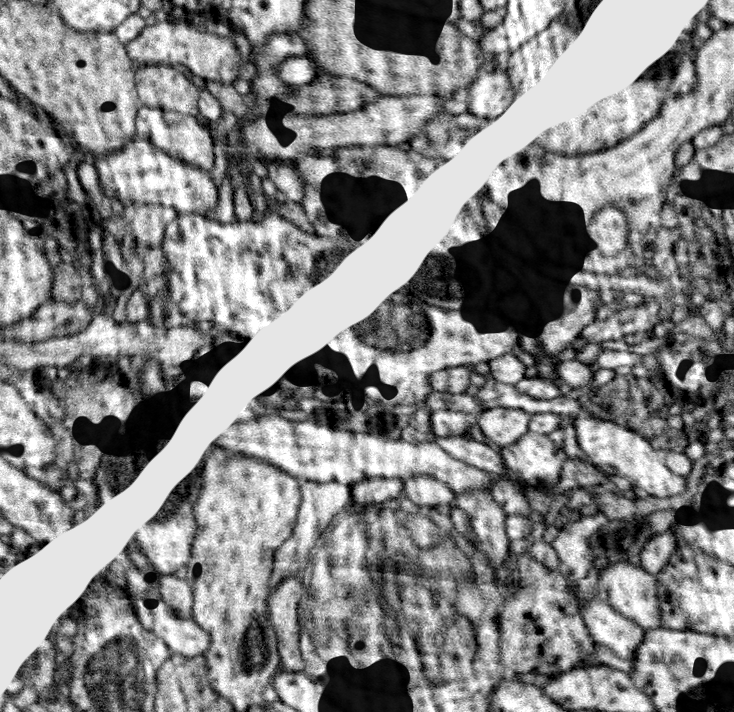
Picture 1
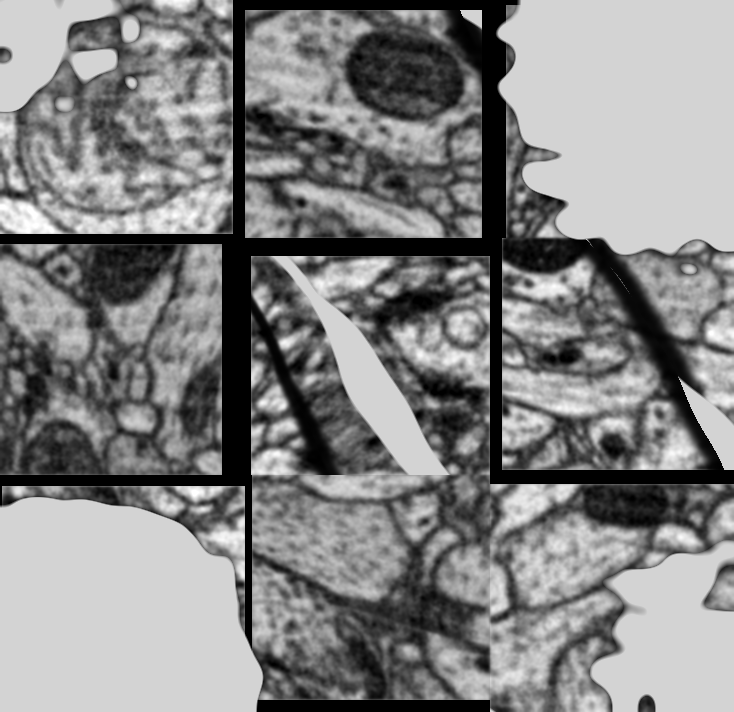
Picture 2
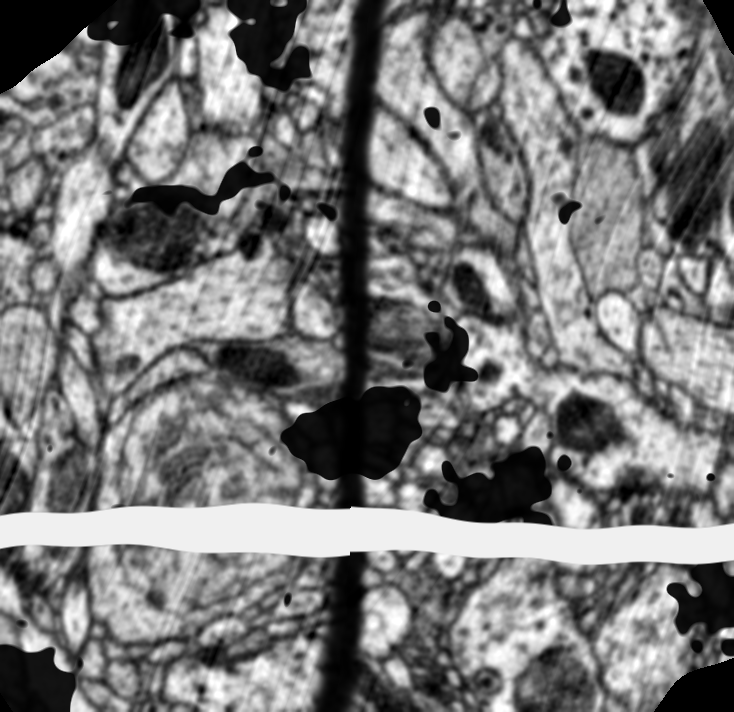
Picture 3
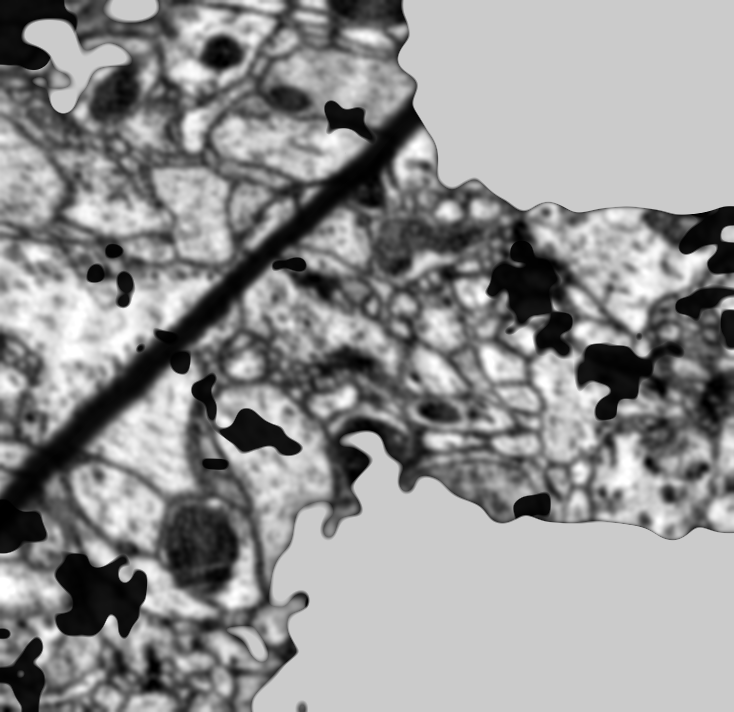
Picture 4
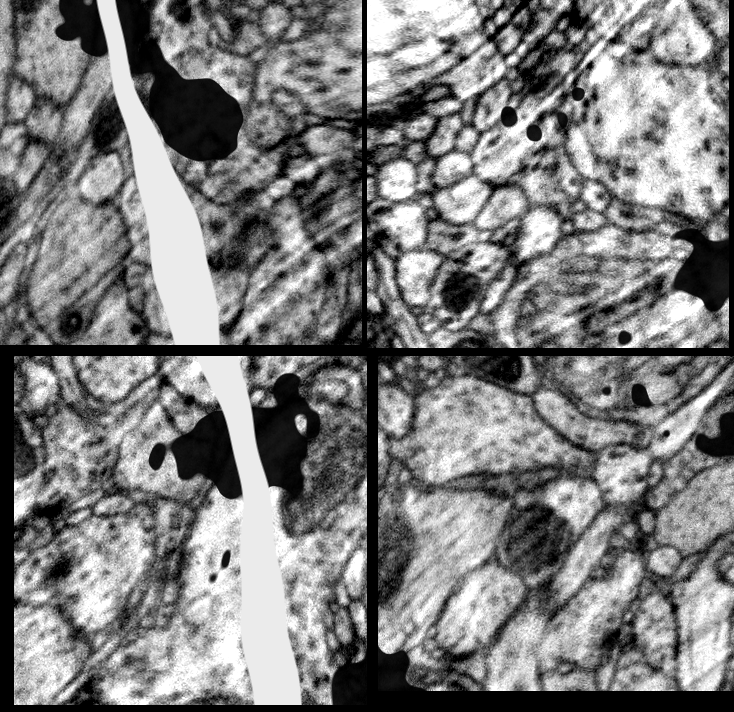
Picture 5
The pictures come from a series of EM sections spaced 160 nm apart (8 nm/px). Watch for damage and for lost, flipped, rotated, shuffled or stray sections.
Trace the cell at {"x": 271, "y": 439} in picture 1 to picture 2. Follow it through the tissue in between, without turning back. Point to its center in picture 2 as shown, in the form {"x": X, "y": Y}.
{"x": 361, "y": 211}

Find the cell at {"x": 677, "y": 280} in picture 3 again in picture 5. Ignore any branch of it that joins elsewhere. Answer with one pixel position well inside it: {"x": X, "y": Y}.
{"x": 44, "y": 122}

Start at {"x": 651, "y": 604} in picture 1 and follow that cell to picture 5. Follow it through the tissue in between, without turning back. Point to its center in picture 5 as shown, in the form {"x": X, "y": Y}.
{"x": 677, "y": 36}

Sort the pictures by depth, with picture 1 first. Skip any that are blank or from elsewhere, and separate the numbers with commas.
1, 2, 3, 4, 5

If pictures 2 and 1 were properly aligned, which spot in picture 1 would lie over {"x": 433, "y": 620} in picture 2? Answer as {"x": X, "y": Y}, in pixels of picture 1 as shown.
{"x": 153, "y": 132}

